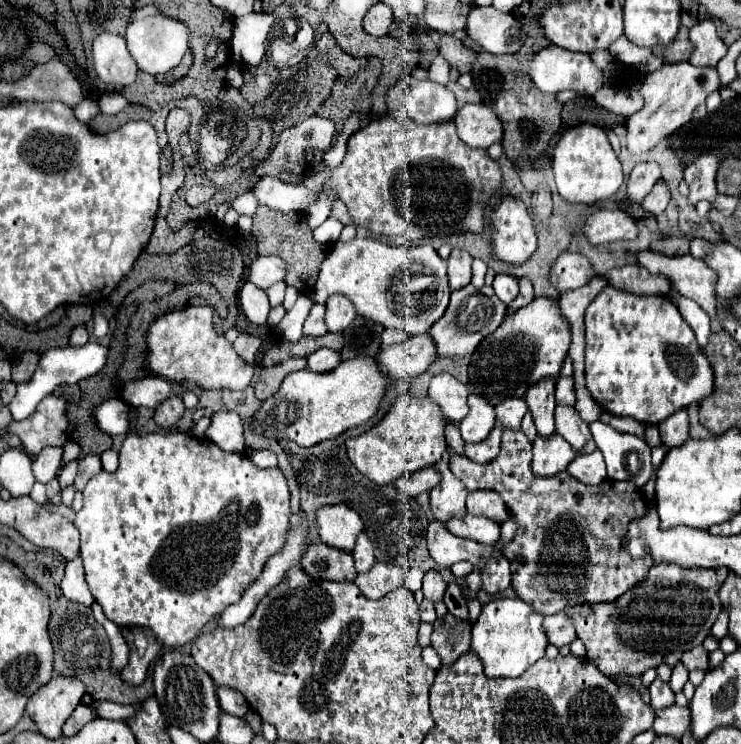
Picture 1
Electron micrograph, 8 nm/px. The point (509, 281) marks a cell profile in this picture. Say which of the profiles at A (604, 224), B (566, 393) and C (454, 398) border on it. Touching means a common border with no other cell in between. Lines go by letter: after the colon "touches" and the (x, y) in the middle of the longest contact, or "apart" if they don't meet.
A: apart
B: apart
C: apart

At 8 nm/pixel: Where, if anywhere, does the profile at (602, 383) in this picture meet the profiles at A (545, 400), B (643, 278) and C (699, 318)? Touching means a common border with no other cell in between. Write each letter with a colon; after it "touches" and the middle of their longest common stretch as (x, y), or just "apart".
A: apart
B: touches (636, 294)
C: touches (688, 325)

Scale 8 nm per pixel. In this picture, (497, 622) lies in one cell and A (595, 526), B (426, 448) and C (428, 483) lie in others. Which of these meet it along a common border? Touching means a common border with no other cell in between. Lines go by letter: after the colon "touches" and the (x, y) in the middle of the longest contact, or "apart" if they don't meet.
A: touches (531, 604)
B: apart
C: apart

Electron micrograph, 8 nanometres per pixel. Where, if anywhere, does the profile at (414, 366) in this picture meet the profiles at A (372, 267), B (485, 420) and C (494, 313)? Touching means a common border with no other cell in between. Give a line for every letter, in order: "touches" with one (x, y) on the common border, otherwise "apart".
A: touches (417, 333)
B: apart
C: touches (435, 343)

